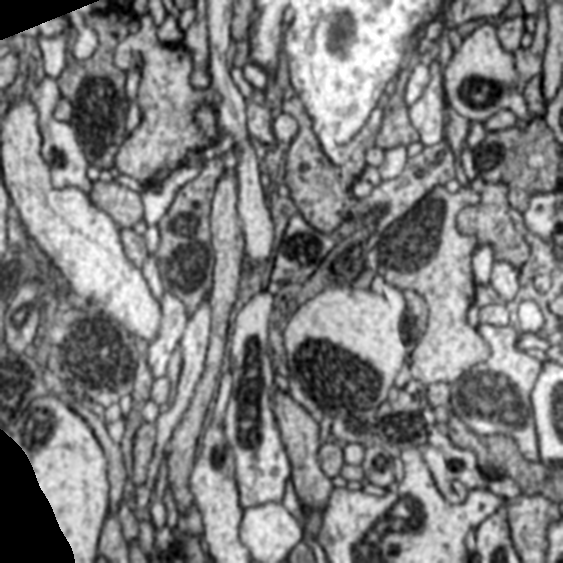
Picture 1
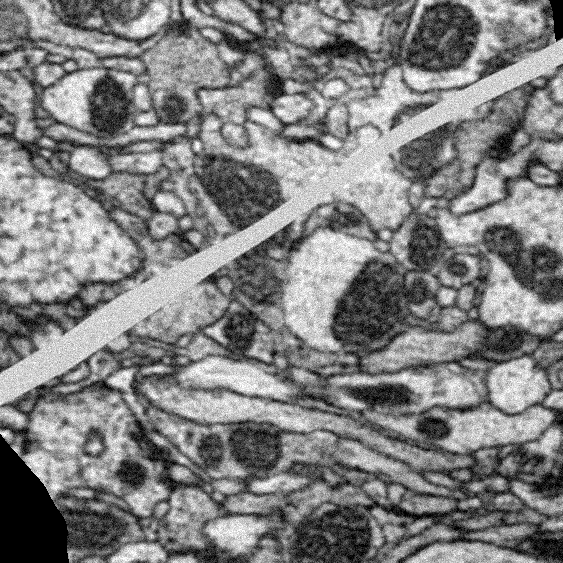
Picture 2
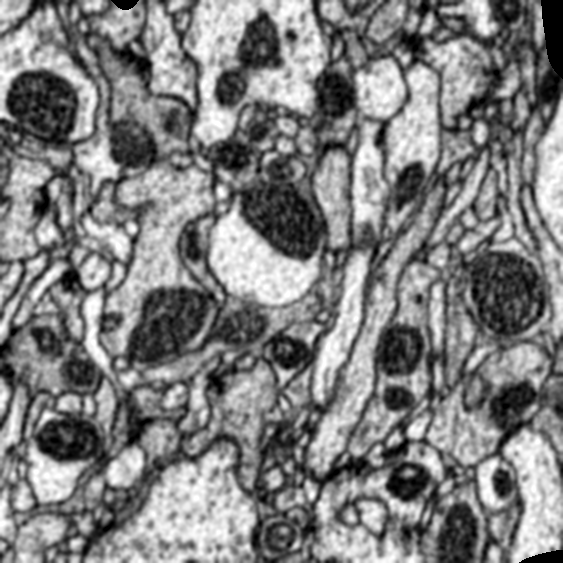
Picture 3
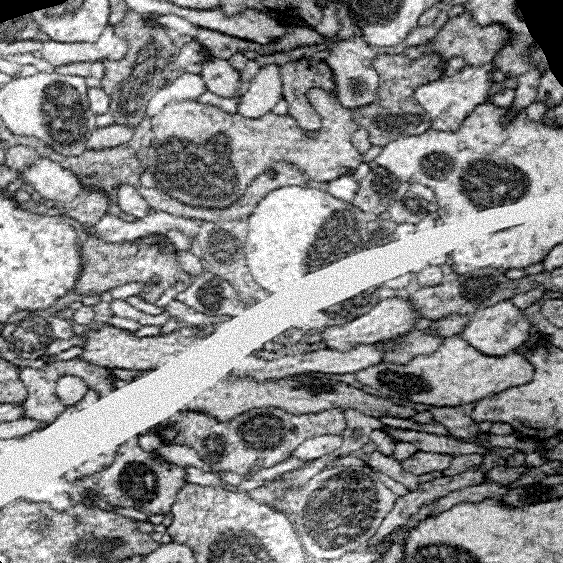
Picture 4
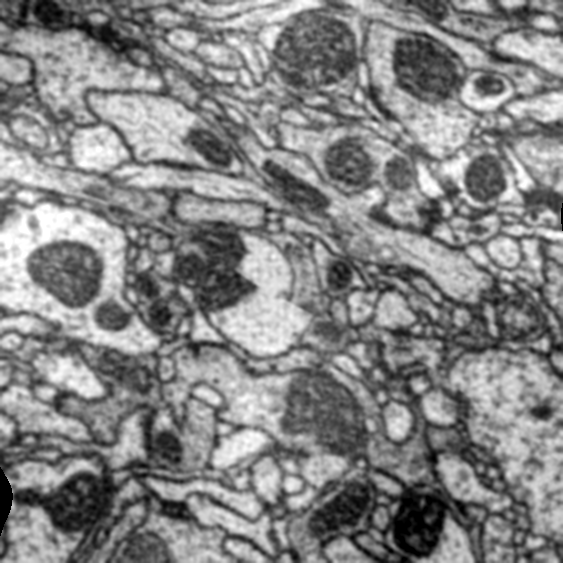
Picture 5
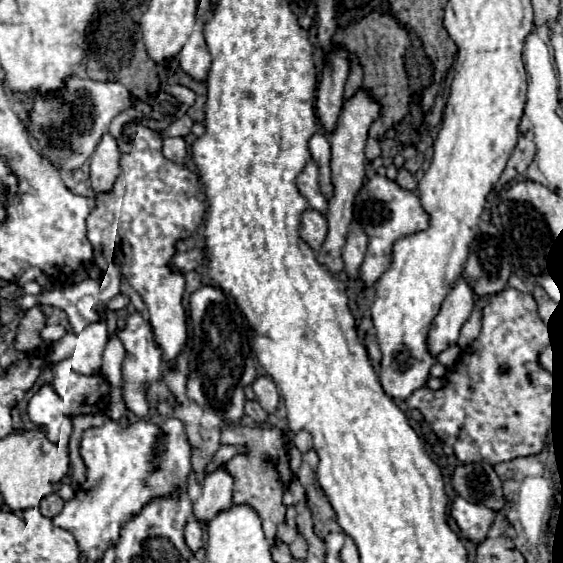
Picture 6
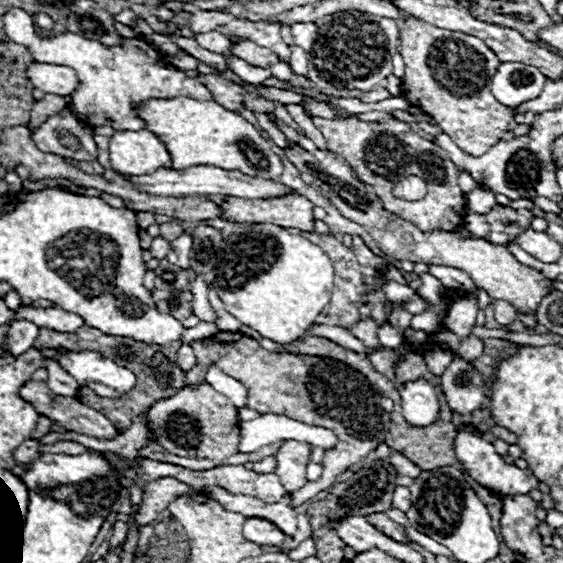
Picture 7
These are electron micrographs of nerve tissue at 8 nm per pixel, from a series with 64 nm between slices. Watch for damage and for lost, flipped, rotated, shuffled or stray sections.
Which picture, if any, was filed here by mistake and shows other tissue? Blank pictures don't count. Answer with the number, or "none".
6

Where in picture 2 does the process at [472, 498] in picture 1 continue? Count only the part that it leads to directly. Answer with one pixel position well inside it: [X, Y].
[545, 176]

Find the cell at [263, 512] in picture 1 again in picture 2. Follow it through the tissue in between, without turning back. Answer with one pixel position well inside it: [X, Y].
[512, 386]

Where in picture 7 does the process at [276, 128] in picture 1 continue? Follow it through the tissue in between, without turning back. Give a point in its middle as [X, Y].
[505, 314]

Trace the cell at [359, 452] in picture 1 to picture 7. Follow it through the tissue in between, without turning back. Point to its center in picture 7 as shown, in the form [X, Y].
[180, 251]

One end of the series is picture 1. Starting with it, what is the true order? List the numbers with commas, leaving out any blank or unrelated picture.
1, 2, 3, 4, 5, 7

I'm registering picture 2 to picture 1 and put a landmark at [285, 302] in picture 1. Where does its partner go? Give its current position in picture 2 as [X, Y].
[291, 349]

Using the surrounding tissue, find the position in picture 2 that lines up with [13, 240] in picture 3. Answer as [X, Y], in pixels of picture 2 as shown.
[299, 23]

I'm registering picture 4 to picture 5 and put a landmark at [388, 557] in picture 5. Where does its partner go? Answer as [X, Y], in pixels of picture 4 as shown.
[74, 69]

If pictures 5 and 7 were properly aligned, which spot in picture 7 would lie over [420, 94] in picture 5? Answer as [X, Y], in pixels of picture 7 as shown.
[456, 90]

